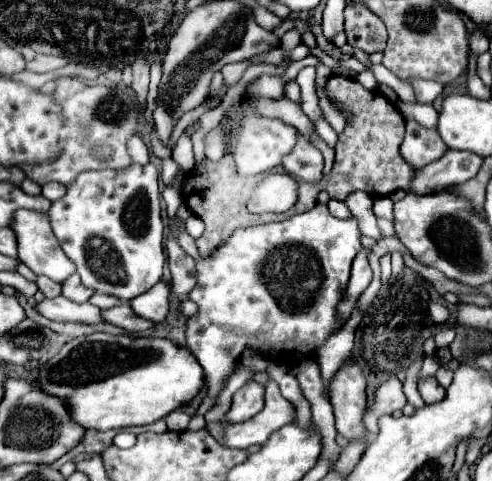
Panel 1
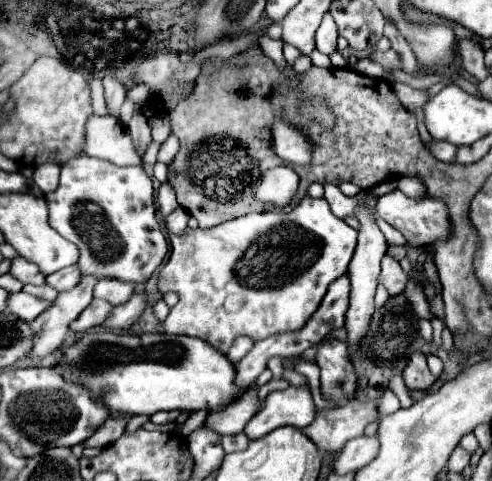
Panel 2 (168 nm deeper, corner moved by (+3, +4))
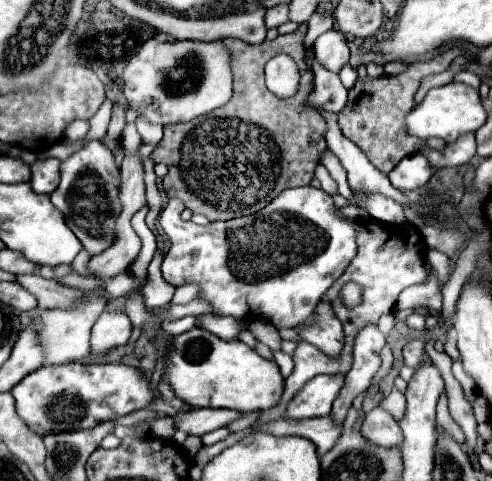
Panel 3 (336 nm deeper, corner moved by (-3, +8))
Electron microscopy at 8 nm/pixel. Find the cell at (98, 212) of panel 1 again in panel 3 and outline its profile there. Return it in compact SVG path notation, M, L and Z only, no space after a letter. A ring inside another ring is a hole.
M99 140L89 142L83 150L61 162L61 182L51 194L51 202L57 210L63 212L67 226L91 256L105 252L117 238L115 222L123 210L119 198L119 180L121 172L115 164L115 158L111 150Z

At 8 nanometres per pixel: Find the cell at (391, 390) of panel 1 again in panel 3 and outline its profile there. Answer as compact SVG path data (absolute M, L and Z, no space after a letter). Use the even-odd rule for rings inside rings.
M331 414L321 416L321 418L307 418L307 420L285 420L285 418L281 418L277 422L261 426L259 430L271 432L277 436L287 436L287 434L303 436L317 446L319 456L327 454L337 444L337 440L343 432L341 424L337 424L337 426L331 424Z

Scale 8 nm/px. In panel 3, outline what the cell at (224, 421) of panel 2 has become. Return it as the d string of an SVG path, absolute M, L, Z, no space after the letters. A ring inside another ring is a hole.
M191 408L181 410L173 416L175 426L191 436L203 436L217 428L229 426L231 422L239 420L243 414L235 410L217 410L217 408Z

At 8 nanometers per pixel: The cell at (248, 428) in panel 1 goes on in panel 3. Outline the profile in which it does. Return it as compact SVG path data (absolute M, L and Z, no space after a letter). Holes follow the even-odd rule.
M343 374L311 378L287 404L285 418L319 418L331 412L331 404L343 386Z

